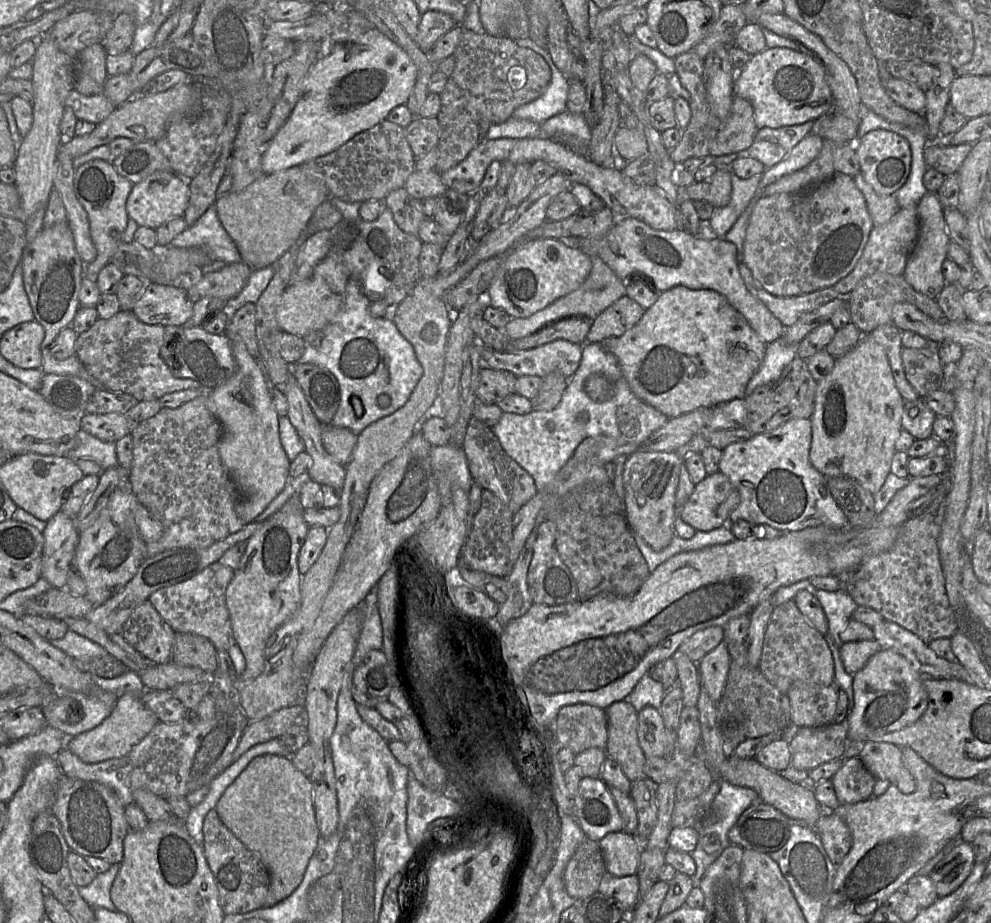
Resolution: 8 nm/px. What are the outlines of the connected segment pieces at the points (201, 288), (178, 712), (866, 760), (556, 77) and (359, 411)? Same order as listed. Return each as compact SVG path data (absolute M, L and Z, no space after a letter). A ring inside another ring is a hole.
M244 262L226 264L218 271L204 274L202 279L186 292L194 302L207 296L231 299L246 286L252 270Z
M146 690L141 699L160 722L177 723L187 717L188 710L172 695L171 691Z
M868 741L858 757L875 779L889 781L903 794L915 790L915 780L903 764L900 747Z
M530 37L514 41L518 46L529 48L542 56L551 69L551 80L545 93L537 99L519 106L513 113L514 118L530 120L541 124L545 120L567 110L570 82L552 61L549 49L545 51L540 48Z
M350 277L346 286L345 299L336 317L323 329L312 332L304 339L304 353L297 363L309 363L328 369L337 379L340 388L340 404L330 425L350 429L359 435L377 420L391 415L405 405L423 374L414 348L399 332L391 319L375 318L368 312L370 299L363 293L358 279ZM381 394L390 397L387 408L380 408L377 398Z

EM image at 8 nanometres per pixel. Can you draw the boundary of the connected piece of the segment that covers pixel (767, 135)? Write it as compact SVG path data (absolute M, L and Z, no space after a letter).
M814 121L780 128L760 128L752 145L740 152L740 157L760 161L766 168L780 162L812 130Z

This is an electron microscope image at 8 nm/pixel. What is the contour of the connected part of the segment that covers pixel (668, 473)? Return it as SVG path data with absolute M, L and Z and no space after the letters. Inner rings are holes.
M640 451L627 456L623 468L624 516L635 533L654 550L666 548L675 535L675 493L683 459L675 452Z

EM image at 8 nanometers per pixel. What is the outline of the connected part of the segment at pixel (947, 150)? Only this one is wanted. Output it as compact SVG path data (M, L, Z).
M929 143L924 149L924 159L928 167L934 168L945 176L957 174L968 155L972 144L942 145Z

